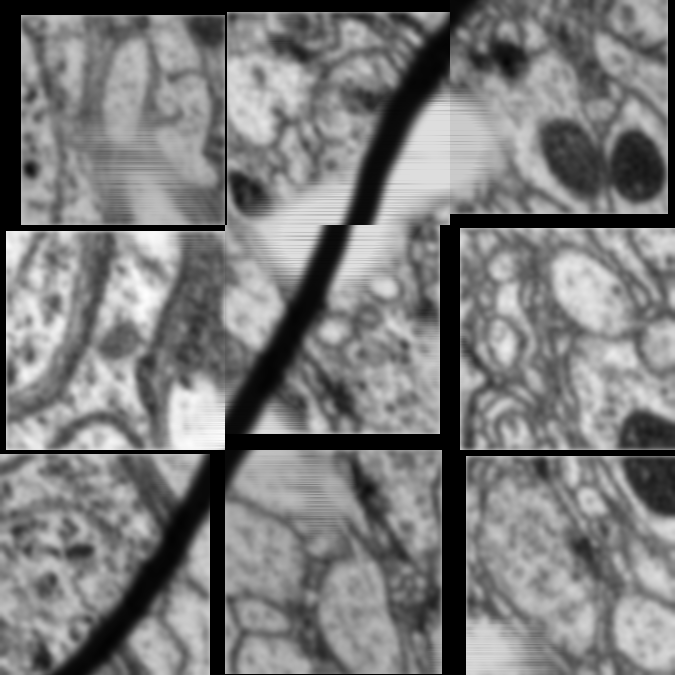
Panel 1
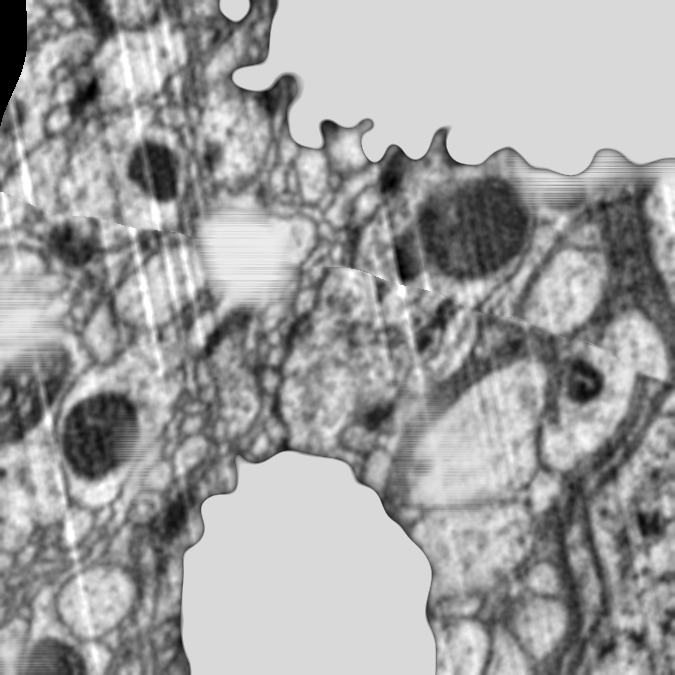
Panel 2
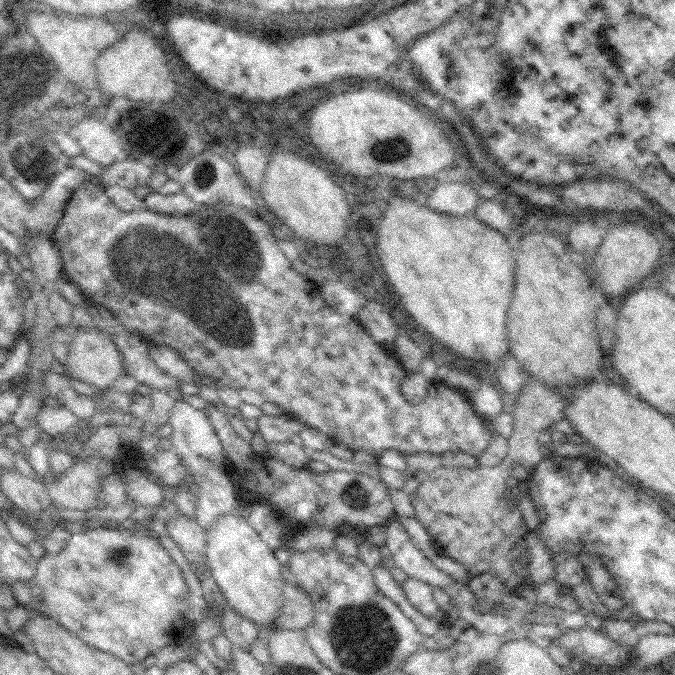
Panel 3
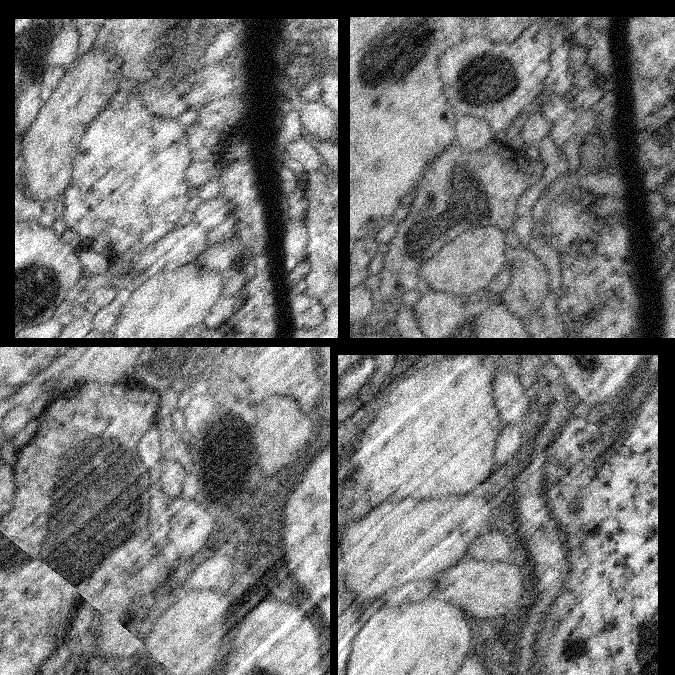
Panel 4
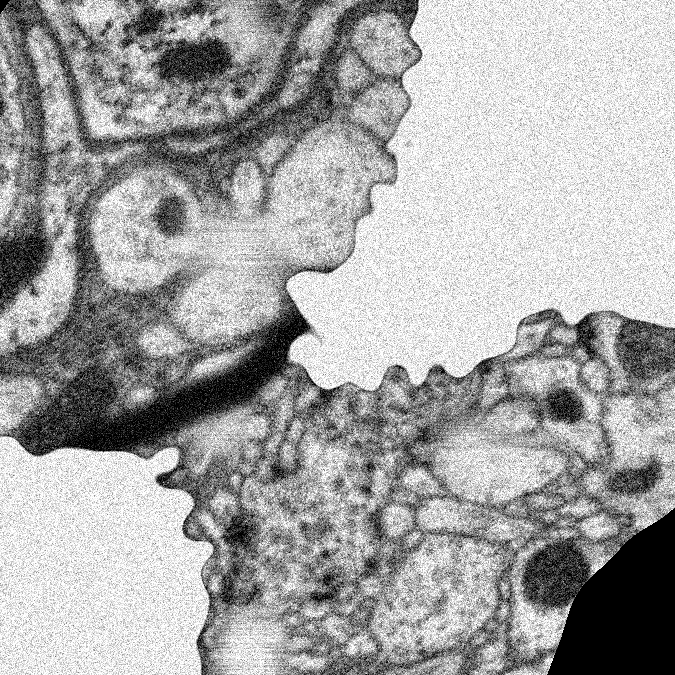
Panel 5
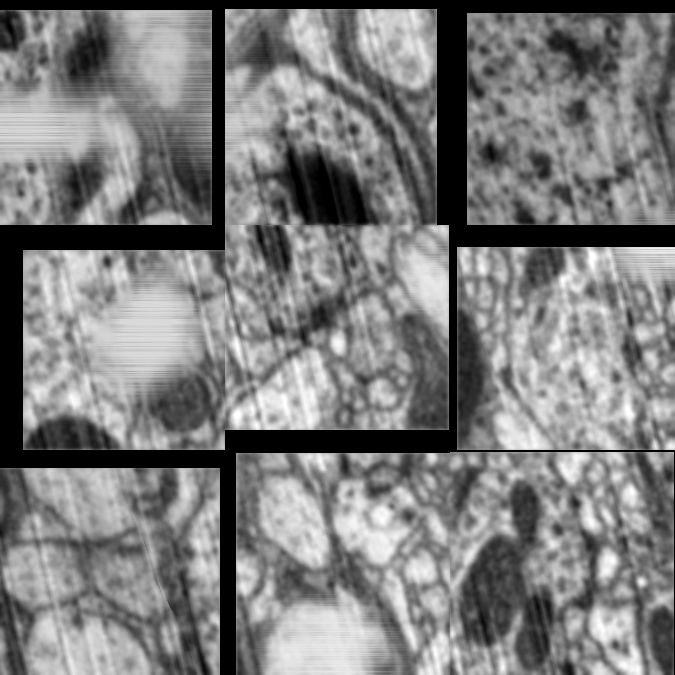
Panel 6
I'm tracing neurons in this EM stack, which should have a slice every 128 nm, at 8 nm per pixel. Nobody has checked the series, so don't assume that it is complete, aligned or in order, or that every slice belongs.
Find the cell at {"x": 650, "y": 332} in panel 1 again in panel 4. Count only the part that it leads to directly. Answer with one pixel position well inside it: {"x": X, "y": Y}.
{"x": 502, "y": 26}

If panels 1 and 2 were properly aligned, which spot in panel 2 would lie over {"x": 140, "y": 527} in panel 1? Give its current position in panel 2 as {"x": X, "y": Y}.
{"x": 641, "y": 481}

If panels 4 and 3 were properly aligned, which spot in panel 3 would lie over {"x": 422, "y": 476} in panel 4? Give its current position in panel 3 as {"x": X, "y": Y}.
{"x": 499, "y": 305}

